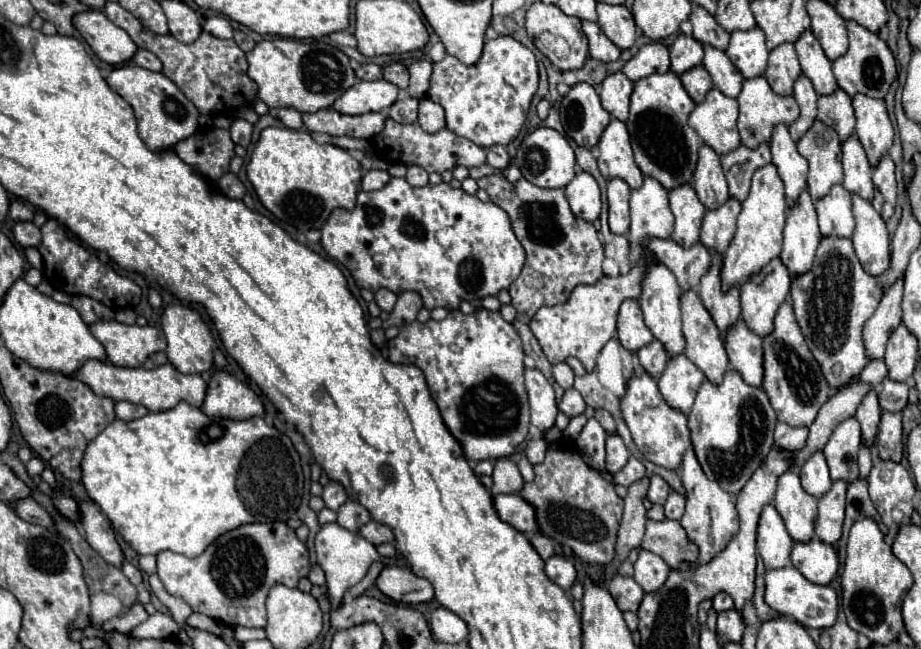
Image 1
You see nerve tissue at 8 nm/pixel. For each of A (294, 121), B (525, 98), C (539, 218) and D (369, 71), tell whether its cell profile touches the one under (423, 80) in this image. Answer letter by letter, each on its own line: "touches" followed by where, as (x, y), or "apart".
A: apart
B: touches (429, 80)
C: apart
D: apart

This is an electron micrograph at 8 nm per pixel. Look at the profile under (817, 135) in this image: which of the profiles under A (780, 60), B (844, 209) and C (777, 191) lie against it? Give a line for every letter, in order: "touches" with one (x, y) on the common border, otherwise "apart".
A: apart
B: touches (829, 191)
C: apart

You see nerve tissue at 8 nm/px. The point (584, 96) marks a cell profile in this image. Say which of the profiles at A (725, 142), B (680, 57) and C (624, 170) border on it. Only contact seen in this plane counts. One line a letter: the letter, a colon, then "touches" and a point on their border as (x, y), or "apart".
A: apart
B: apart
C: touches (603, 132)

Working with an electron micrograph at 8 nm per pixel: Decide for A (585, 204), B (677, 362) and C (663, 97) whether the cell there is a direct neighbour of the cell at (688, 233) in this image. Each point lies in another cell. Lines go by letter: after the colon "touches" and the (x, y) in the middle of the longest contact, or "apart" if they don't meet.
A: apart
B: apart
C: touches (679, 186)

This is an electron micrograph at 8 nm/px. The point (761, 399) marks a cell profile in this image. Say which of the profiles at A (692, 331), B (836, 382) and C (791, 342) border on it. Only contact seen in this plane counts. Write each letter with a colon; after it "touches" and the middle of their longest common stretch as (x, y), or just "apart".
A: touches (716, 382)
B: apart
C: touches (770, 403)

